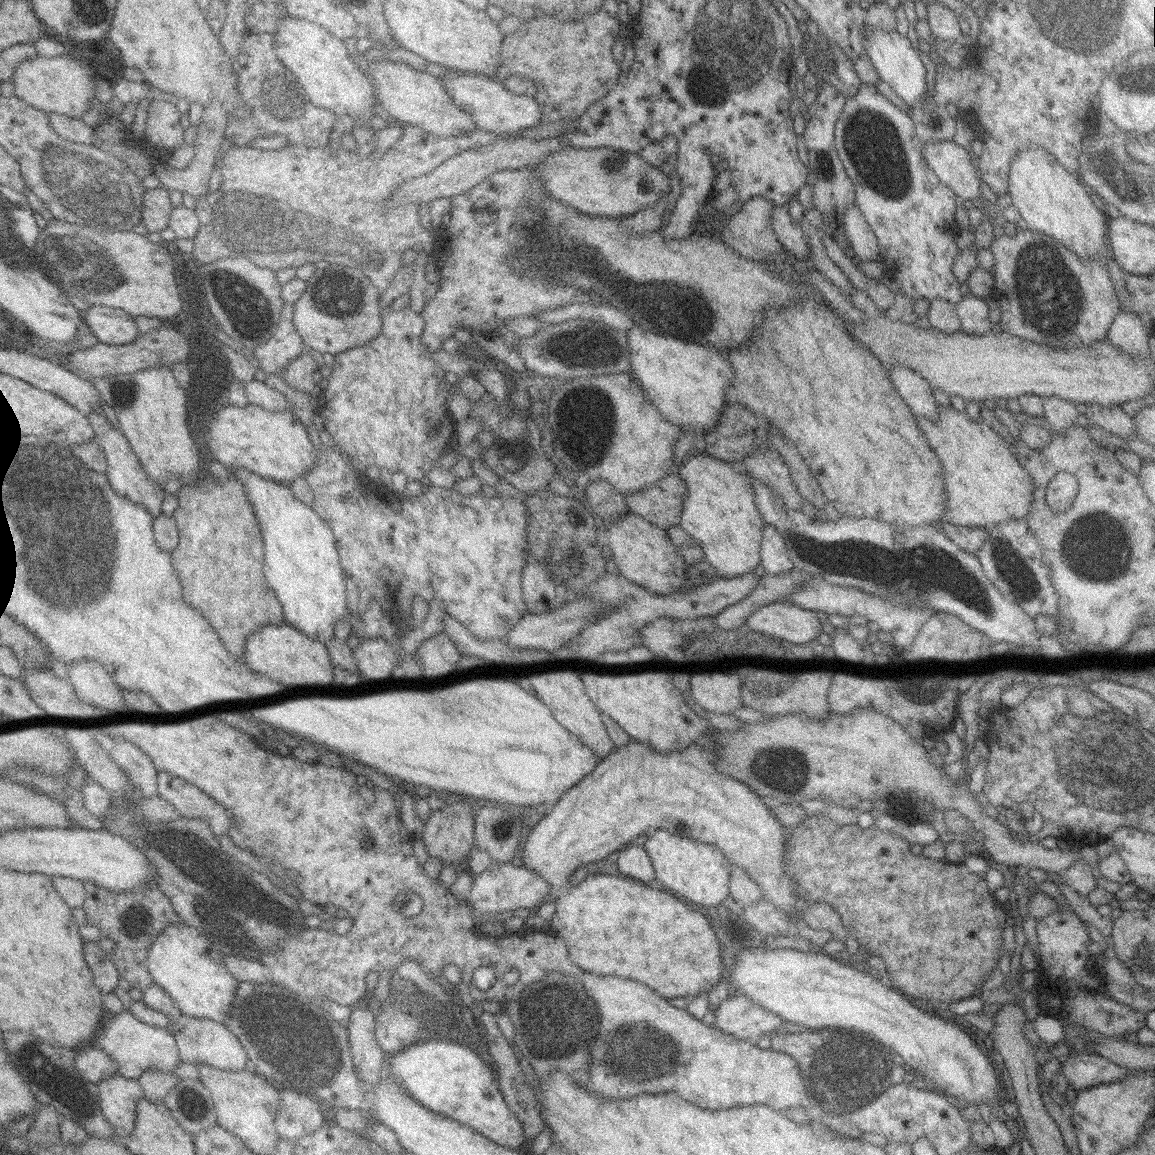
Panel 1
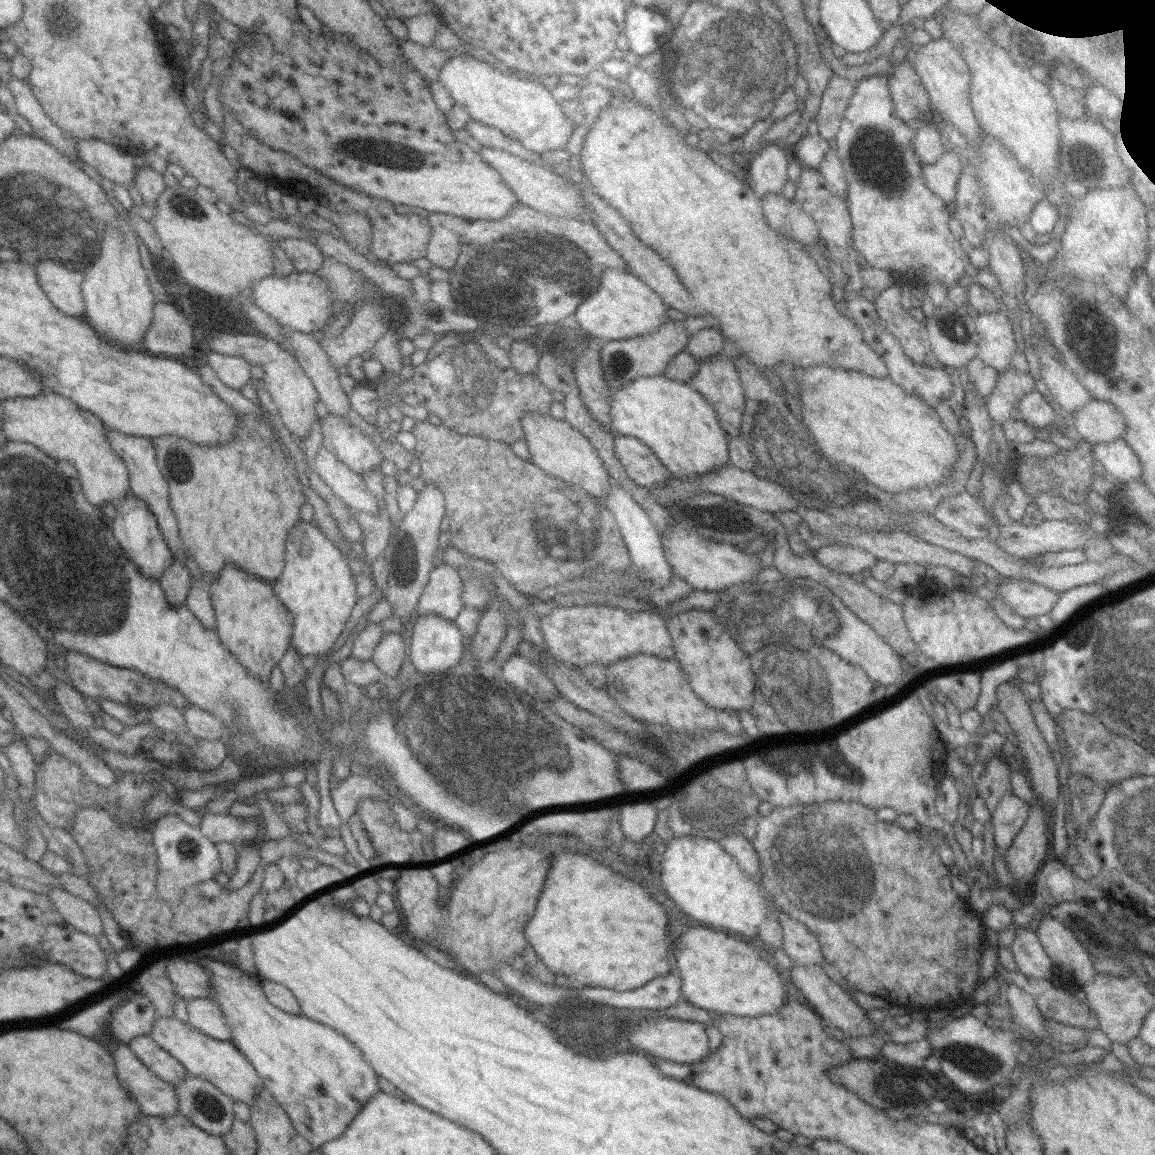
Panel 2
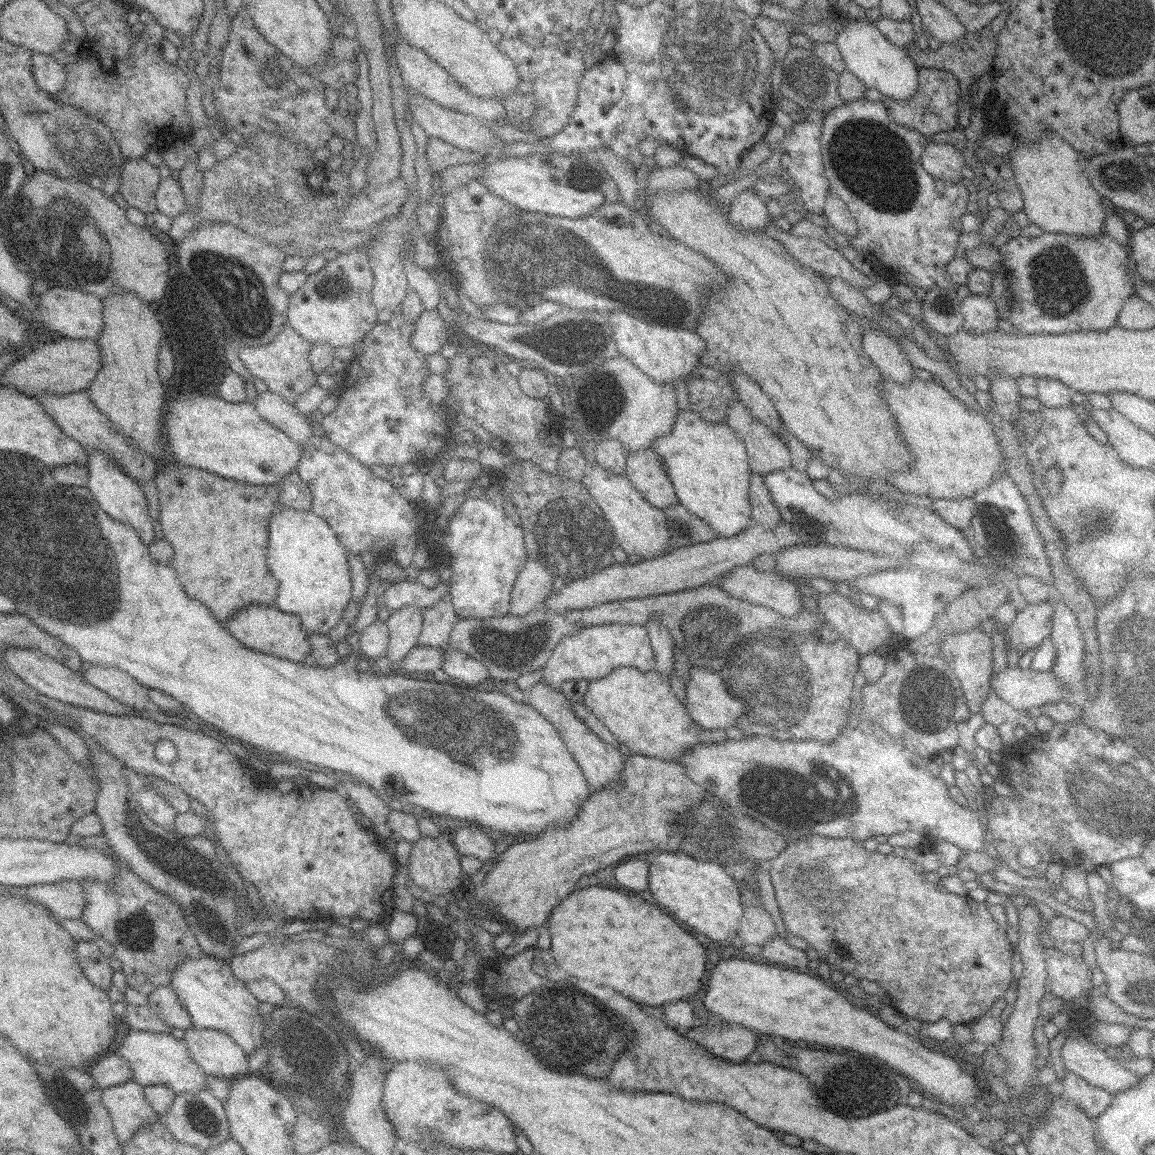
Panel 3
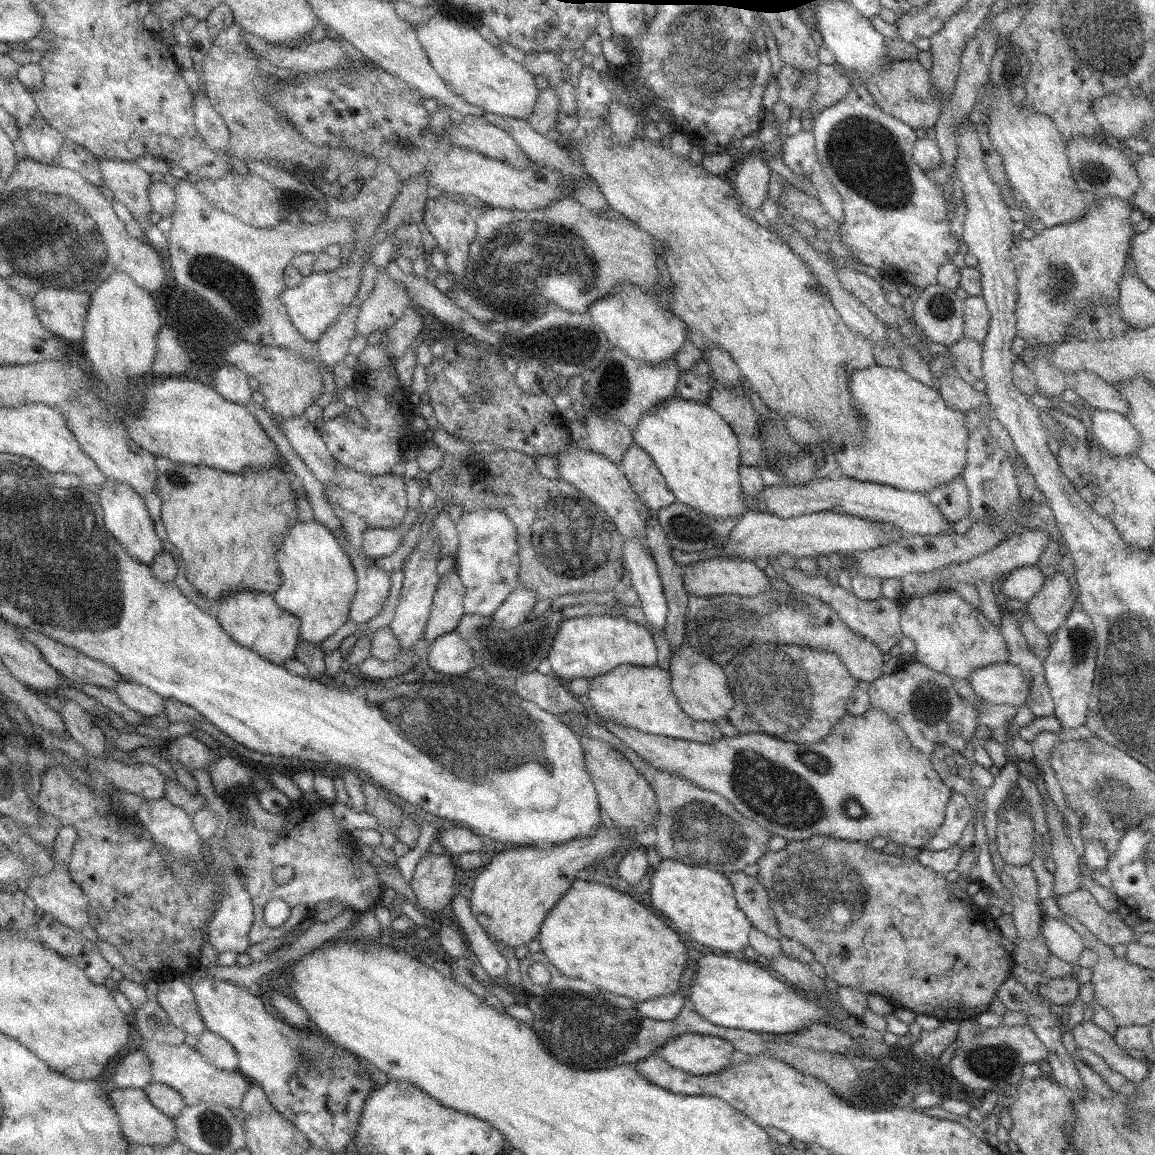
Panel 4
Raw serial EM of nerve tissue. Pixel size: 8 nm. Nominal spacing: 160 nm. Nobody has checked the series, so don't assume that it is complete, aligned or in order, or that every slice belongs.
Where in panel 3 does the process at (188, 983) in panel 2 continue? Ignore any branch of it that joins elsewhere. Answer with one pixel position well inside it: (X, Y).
(164, 1001)

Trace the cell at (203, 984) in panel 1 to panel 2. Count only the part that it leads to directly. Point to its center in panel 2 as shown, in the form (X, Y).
(316, 1075)

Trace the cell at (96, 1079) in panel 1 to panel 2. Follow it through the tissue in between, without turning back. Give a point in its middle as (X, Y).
(136, 1020)

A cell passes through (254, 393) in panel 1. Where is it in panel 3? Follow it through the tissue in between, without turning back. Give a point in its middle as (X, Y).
(275, 410)

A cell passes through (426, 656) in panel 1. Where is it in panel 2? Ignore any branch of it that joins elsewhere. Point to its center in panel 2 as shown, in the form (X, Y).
(443, 593)

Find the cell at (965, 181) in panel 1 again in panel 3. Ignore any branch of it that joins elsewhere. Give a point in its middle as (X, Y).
(943, 161)

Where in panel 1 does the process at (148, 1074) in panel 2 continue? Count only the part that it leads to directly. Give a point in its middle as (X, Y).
(118, 1095)

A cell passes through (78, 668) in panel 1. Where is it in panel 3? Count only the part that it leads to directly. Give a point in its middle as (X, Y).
(116, 683)

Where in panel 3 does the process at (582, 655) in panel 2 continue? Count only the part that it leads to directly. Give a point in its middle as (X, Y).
(593, 653)

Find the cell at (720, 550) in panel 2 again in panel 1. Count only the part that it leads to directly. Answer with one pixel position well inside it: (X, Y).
(788, 622)

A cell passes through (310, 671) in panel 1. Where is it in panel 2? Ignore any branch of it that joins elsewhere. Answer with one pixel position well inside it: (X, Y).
(250, 621)

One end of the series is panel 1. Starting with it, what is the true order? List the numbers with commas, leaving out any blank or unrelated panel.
1, 3, 4, 2

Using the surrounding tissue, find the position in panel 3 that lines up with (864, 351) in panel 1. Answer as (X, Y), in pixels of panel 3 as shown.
(856, 338)

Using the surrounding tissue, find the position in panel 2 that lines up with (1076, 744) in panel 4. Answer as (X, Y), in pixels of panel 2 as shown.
(1068, 713)

